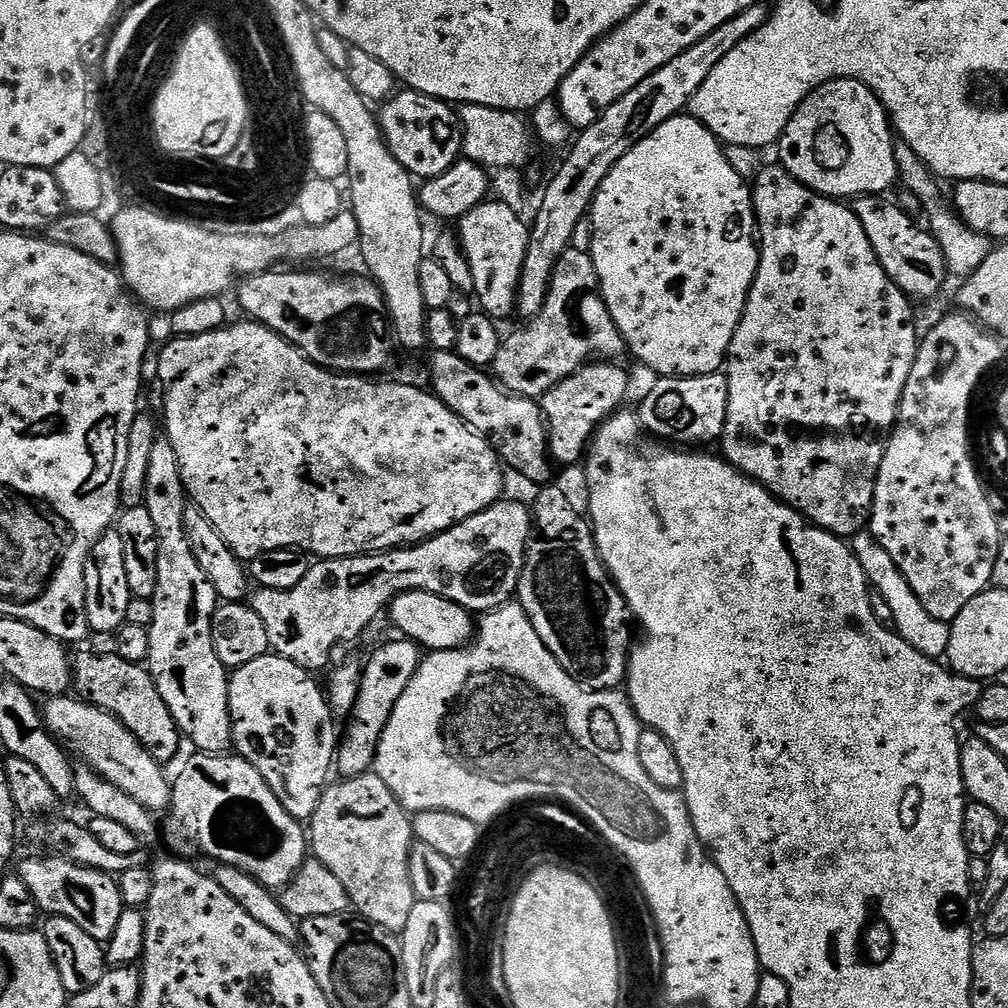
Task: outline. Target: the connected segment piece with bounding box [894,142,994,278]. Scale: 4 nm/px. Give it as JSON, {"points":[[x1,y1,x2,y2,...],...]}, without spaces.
{"points":[[897,143,894,147,894,158,896,159,896,174,899,183,901,185,904,183,903,191,915,196,917,205,928,211,926,227,938,242,949,273,953,277,960,276,959,278,972,276,974,270,978,270,978,266,982,266,982,262,986,262,986,258,991,254,994,247,993,241,980,232,973,232,971,228,964,227,963,223,950,211,950,208,950,213,948,213,948,208,944,205,943,190,935,184,937,181,934,179,933,173,928,171,922,158,918,158,918,154,914,154,914,150,909,144]]}

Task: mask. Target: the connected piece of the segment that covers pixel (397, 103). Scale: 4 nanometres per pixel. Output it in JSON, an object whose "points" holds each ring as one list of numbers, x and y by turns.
{"points":[[411,90,397,91,391,100,383,105,384,109,379,109,378,119,380,128,384,131,384,141,388,143,388,149,402,162,402,166,413,177,432,180,438,174,446,174,450,166,454,166,456,161,461,159,464,150,464,129,460,127,460,117,457,109,433,96,427,96,421,92]]}

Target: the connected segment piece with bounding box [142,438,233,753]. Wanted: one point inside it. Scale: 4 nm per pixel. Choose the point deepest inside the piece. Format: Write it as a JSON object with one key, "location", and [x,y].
{"location":[192,682]}

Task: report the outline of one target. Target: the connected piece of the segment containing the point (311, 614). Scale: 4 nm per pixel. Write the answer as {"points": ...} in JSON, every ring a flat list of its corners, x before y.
{"points":[[501,498,485,512,474,514,419,544,401,546,386,552,370,552,363,556,339,556,337,560,317,559,309,567,306,578,302,578,302,582,290,590,257,587,256,593,251,593,250,606,262,618,262,622,266,622,268,642,275,655,284,656,309,670,327,669,332,651,339,644,348,644,358,639,379,618,380,611,383,608,385,611,392,600,403,592,433,592,467,608,473,614,490,612,493,608,509,603,517,595,524,557,528,555,528,542,533,535,534,516,529,505,527,508,516,500]]}

